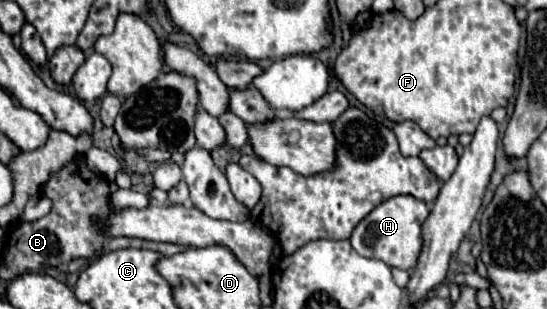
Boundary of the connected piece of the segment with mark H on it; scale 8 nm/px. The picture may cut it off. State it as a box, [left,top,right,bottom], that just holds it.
[350,196,430,270]

